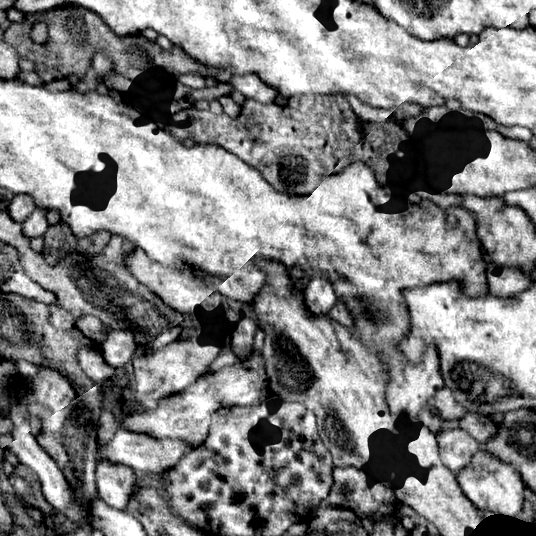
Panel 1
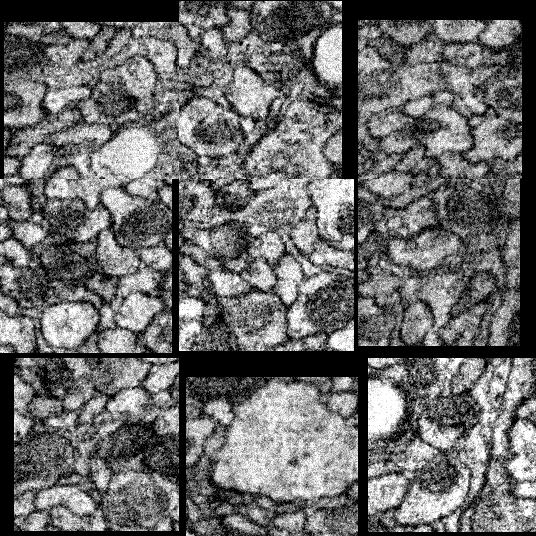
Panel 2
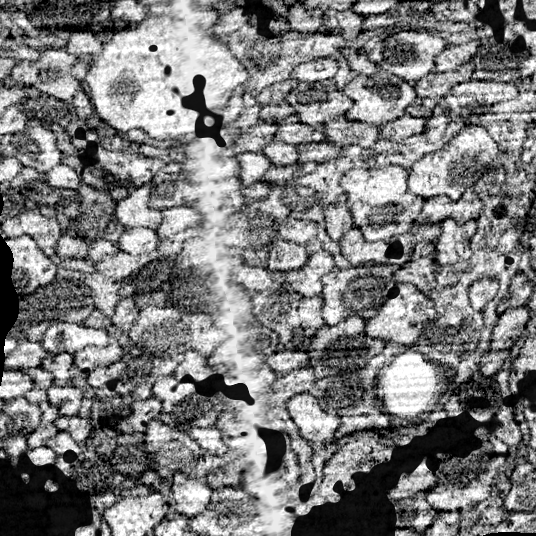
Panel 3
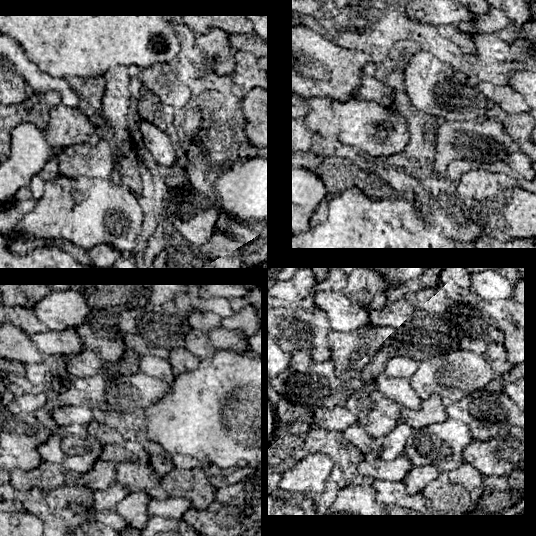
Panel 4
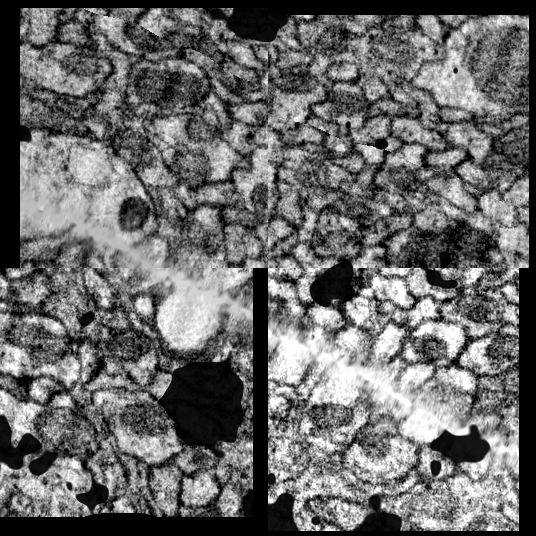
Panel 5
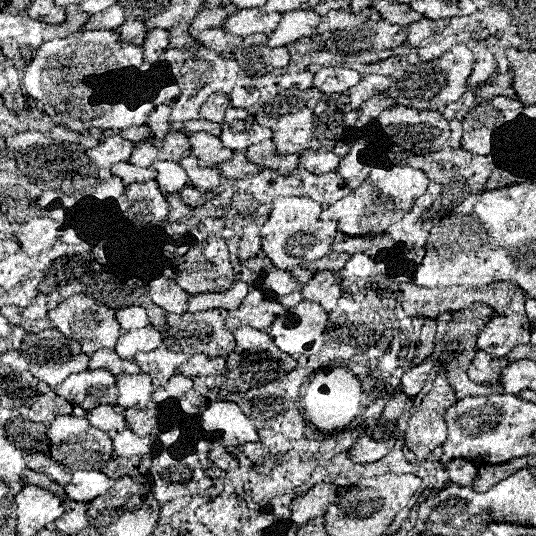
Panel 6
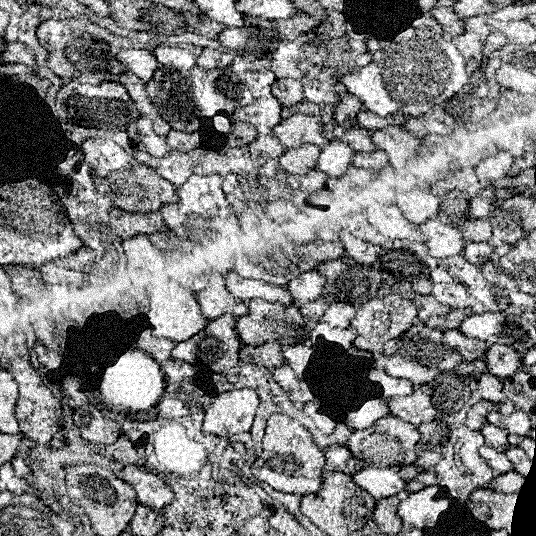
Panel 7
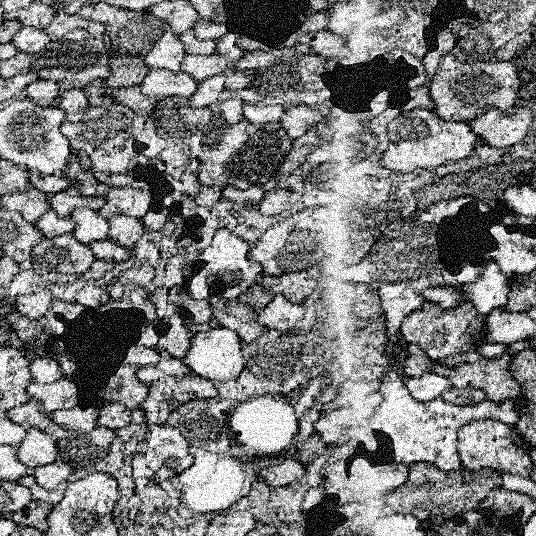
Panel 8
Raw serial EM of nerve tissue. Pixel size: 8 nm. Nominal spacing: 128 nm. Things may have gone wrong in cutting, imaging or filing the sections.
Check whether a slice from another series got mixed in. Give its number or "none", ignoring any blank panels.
1

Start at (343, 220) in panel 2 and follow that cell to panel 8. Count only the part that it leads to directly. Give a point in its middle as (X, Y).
(222, 271)

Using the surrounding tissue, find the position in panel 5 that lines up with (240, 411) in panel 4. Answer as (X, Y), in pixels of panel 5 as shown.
(500, 61)

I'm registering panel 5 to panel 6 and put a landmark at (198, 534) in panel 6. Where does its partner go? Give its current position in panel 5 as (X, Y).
(318, 476)

